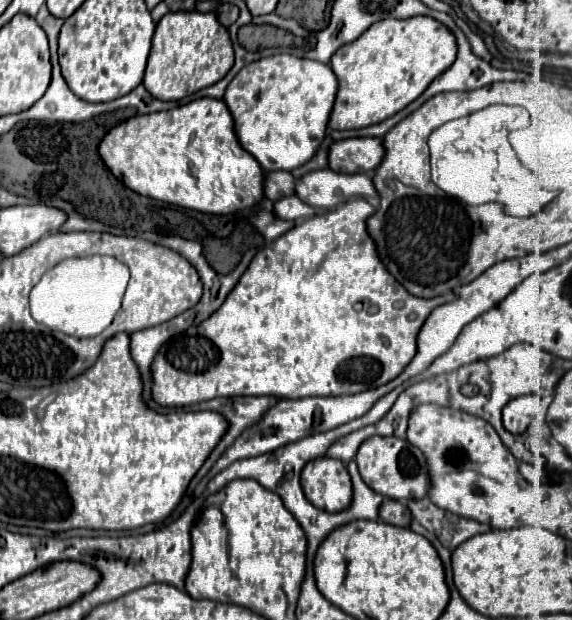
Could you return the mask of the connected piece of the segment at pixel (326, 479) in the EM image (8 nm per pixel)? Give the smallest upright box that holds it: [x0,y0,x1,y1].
[301,456,351,512]

